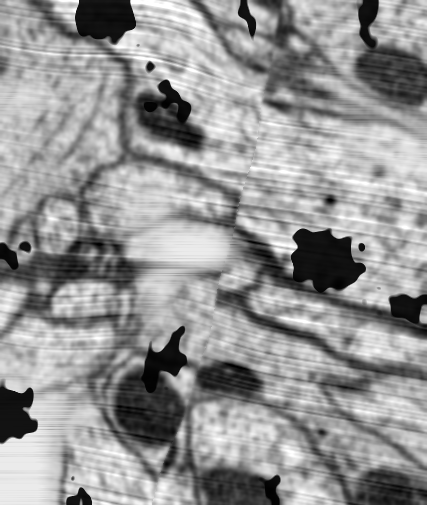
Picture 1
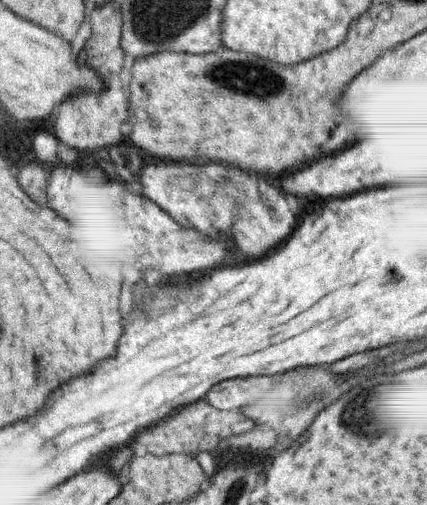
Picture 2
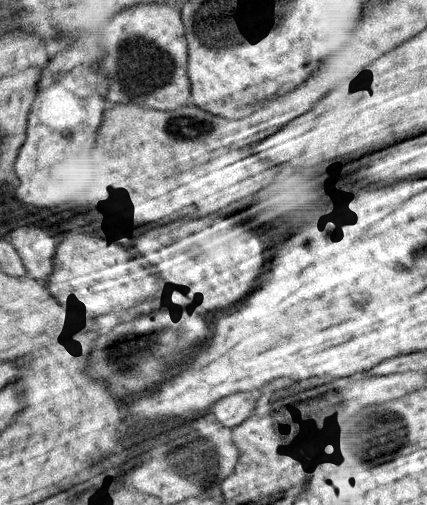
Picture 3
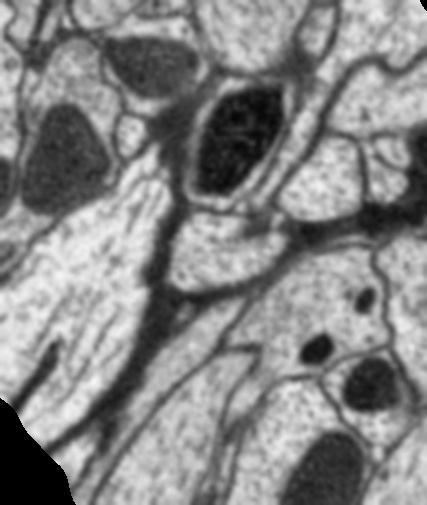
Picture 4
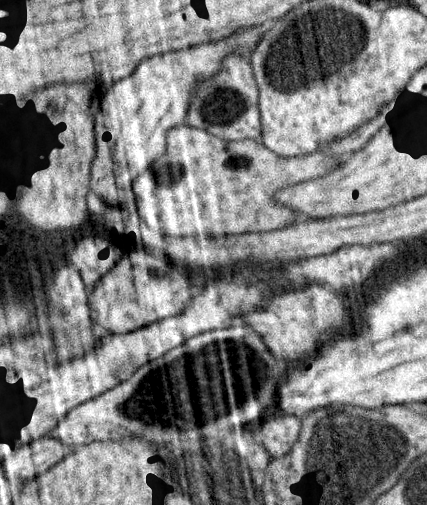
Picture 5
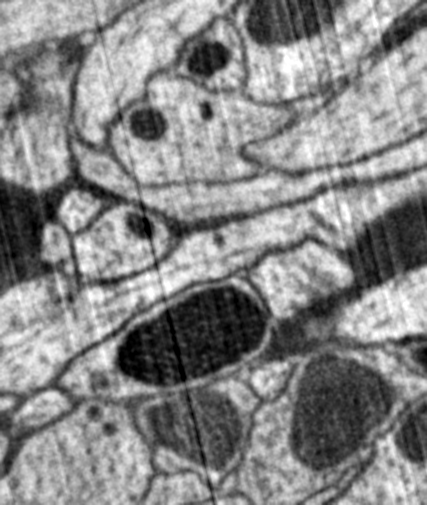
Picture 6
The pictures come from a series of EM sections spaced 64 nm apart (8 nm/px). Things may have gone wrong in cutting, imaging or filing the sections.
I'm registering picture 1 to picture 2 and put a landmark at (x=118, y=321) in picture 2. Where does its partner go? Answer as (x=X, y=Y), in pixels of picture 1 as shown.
(x=130, y=97)

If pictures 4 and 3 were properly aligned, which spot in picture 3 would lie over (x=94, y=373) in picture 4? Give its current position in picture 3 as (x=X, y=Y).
(x=376, y=221)

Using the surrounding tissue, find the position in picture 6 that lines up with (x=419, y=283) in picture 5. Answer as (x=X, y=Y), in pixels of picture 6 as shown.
(x=402, y=227)

